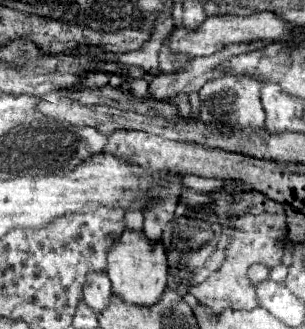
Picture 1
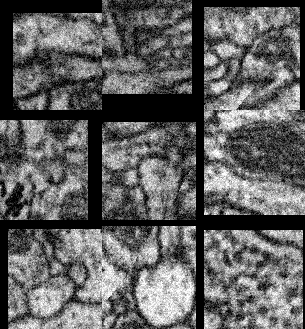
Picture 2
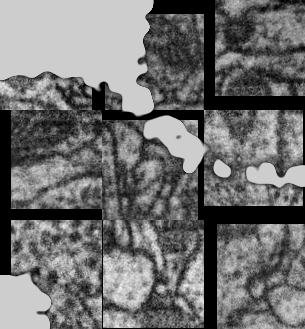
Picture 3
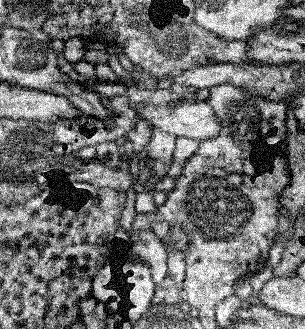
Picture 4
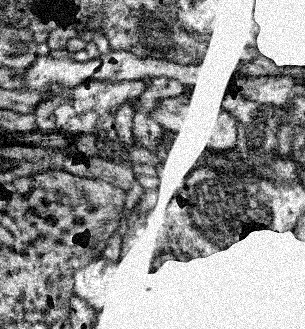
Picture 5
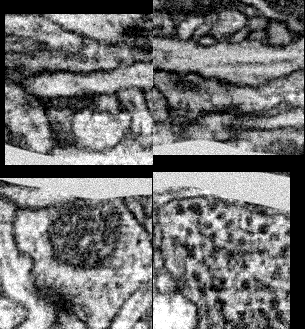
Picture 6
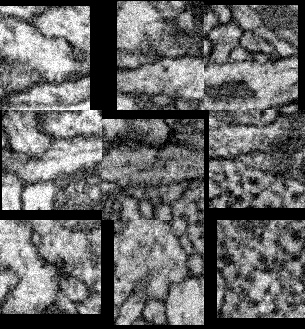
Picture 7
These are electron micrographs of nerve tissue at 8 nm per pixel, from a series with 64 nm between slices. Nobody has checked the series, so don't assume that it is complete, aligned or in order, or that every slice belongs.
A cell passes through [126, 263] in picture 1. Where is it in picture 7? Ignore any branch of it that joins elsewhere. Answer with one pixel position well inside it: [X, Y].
[195, 305]

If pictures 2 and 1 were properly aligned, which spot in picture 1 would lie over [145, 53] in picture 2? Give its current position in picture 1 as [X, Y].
[141, 79]

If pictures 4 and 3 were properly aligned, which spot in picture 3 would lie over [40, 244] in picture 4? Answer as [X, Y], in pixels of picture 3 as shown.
[51, 244]

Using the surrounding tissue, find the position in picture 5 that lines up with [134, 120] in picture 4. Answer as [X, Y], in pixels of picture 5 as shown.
[110, 109]

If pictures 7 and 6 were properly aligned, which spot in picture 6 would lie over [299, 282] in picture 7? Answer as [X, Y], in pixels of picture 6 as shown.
[269, 309]

